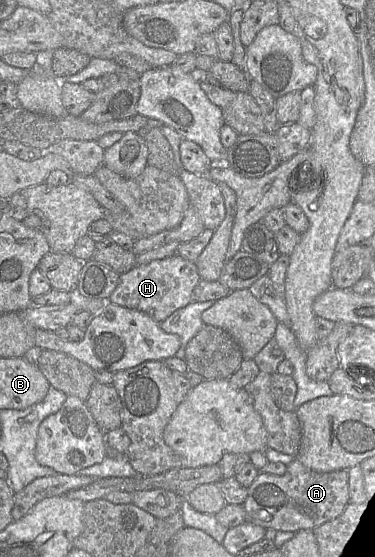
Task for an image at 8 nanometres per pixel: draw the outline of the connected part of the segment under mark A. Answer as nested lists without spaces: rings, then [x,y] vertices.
[[[294,458],[283,475],[274,475],[260,471],[248,488],[248,496],[243,503],[247,512],[247,522],[277,531],[297,532],[315,527],[338,517],[349,503],[349,482],[347,470],[317,472],[305,467]]]

